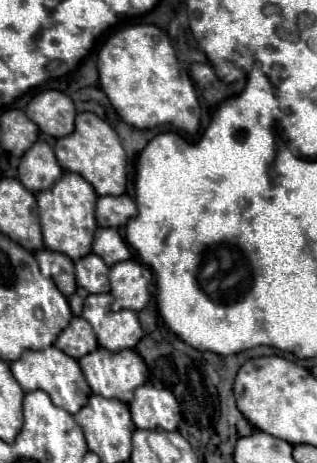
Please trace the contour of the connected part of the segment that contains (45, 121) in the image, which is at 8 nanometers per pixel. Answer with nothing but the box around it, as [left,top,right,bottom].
[25,89,77,139]

